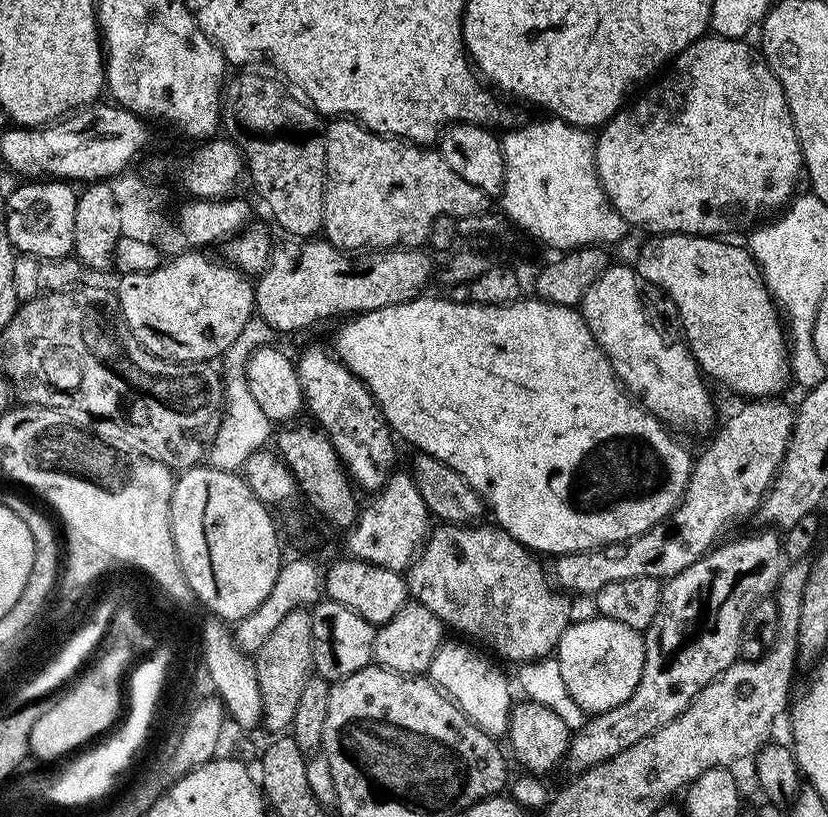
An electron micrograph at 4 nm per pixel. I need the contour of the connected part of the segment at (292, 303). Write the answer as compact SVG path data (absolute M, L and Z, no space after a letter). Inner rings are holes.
M308 238L300 243L288 243L292 244L284 244L281 248L279 245L273 251L268 267L254 284L259 315L277 333L296 332L299 328L308 328L327 316L338 316L342 312L359 314L405 304L407 300L417 299L423 293L420 291L427 286L428 279L431 276L433 279L434 276L434 264L432 268L431 258L420 248L385 248L353 254L343 248L336 248L324 238Z

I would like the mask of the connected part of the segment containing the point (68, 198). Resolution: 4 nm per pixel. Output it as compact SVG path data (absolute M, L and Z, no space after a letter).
M44 178L39 182L20 182L20 185L6 197L11 215L24 223L32 239L34 252L42 259L55 262L73 251L75 246L75 210L77 189L71 183L55 178Z

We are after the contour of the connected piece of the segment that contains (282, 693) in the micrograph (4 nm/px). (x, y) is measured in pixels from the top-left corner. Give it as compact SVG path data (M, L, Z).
M307 607L290 610L290 614L286 614L286 618L278 622L278 630L274 630L254 654L263 706L262 724L264 728L274 731L274 734L287 731L291 727L297 702L306 691L308 674L314 666L316 628L312 625L312 616L308 612L311 611Z

